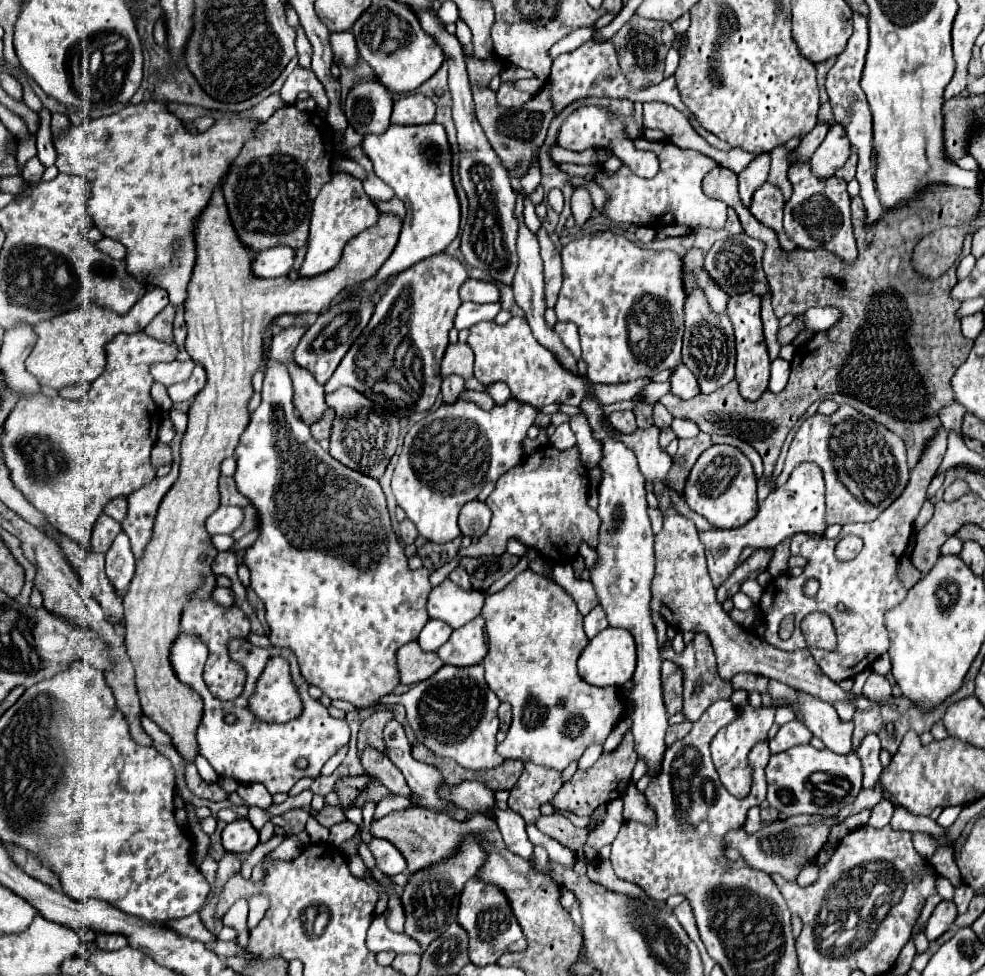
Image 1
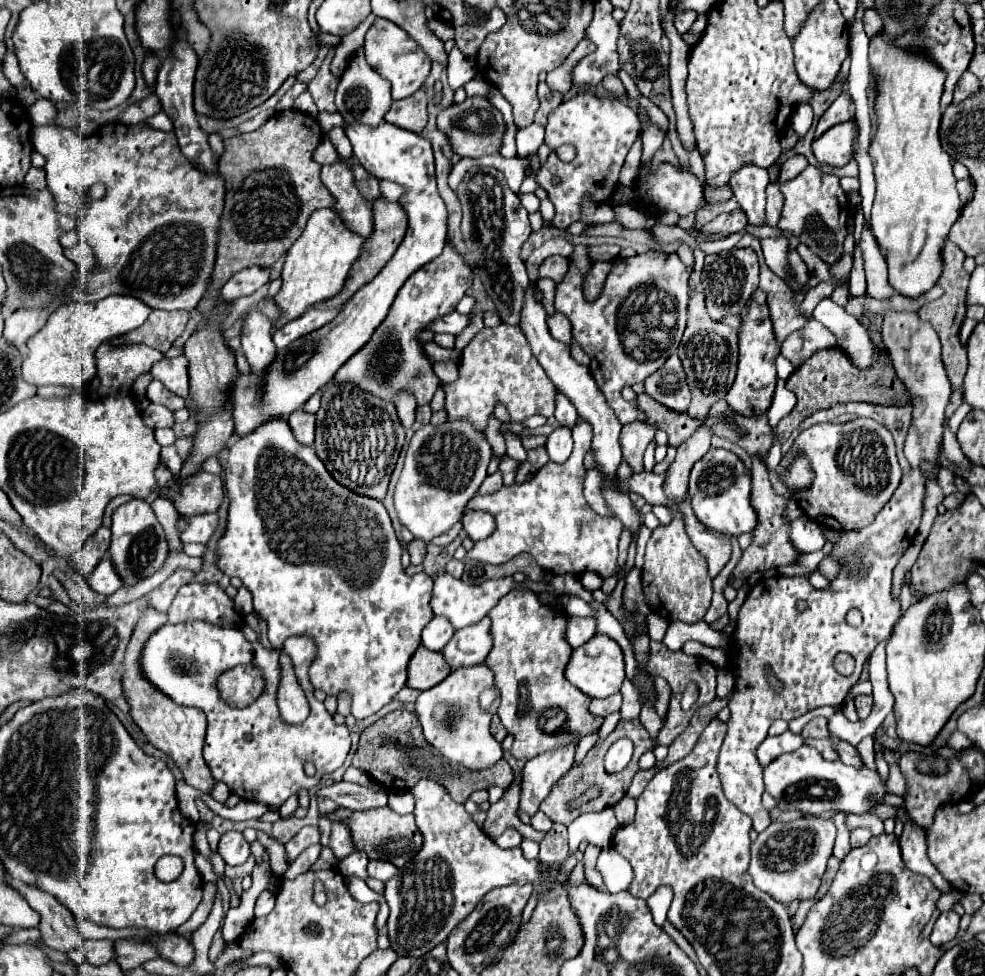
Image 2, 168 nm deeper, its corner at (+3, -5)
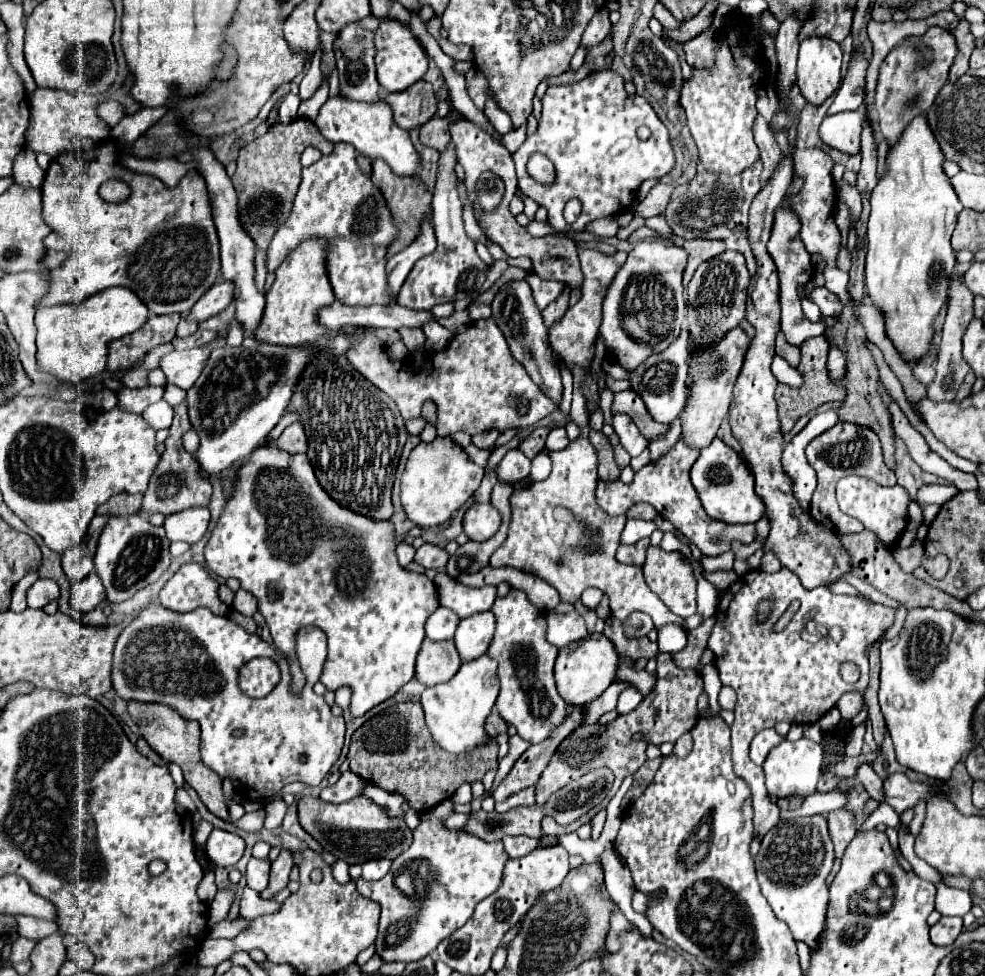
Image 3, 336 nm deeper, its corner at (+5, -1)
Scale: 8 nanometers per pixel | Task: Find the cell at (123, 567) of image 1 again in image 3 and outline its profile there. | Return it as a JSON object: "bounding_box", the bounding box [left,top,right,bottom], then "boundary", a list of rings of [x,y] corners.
{"bounding_box":[71,573,105,611],"boundary":[[[89,573],[85,579],[71,585],[71,607],[79,611],[91,611],[105,599],[105,587],[97,573]]]}

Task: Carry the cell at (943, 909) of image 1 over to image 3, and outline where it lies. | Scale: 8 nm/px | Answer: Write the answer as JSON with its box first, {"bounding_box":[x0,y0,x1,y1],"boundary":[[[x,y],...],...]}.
{"bounding_box":[931,917,963,945],"boundary":[[[941,917],[933,927],[931,927],[931,941],[935,945],[951,945],[957,935],[963,929],[963,919],[961,917]]]}

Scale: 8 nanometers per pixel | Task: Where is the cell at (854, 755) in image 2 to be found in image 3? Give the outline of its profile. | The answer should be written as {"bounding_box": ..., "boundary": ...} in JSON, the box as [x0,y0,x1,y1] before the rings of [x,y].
{"bounding_box":[857,763,883,801],"boundary":[[[863,763],[857,767],[857,779],[865,785],[867,793],[875,799],[875,801],[883,801],[883,781],[881,777],[873,771],[873,767],[869,763]]]}

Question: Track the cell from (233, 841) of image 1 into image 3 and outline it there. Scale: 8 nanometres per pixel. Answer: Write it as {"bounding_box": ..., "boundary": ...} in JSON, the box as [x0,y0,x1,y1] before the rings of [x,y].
{"bounding_box":[207,829,245,867],"boundary":[[[213,829],[207,839],[207,857],[217,867],[235,865],[245,853],[245,841],[229,831]]]}

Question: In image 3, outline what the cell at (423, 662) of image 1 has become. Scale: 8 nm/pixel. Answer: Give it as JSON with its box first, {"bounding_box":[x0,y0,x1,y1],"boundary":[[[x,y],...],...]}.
{"bounding_box":[415,639,461,687],"boundary":[[[423,639],[423,645],[417,655],[415,665],[415,677],[425,687],[433,687],[439,683],[449,681],[457,669],[461,667],[461,659],[457,655],[457,649],[453,641],[431,641]]]}

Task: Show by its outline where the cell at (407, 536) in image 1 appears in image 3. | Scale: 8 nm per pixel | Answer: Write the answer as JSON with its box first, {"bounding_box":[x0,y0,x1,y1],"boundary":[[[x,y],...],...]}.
{"bounding_box":[415,543,450,569],"boundary":[[[424,543],[415,553],[415,562],[423,567],[431,567],[431,569],[441,569],[447,563],[447,557],[450,557],[441,551],[436,545]]]}

